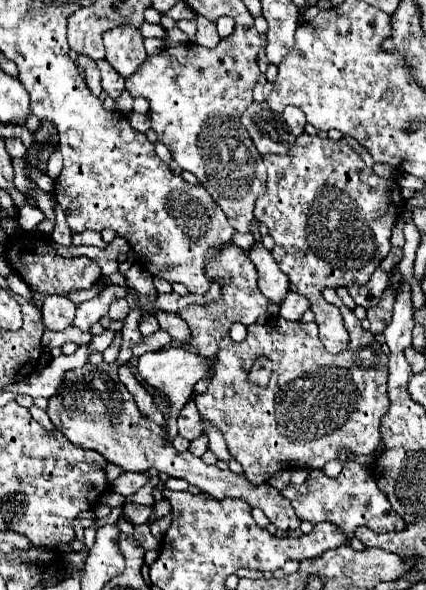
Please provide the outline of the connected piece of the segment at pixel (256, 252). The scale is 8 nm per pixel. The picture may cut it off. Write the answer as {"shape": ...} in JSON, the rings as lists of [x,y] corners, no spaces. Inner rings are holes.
{"shape":[[[255,241],[247,253],[257,269],[257,285],[261,289],[261,293],[269,301],[281,303],[283,295],[287,295],[287,291],[289,291],[287,275],[283,275],[279,265],[271,259],[271,253],[261,243]]]}

